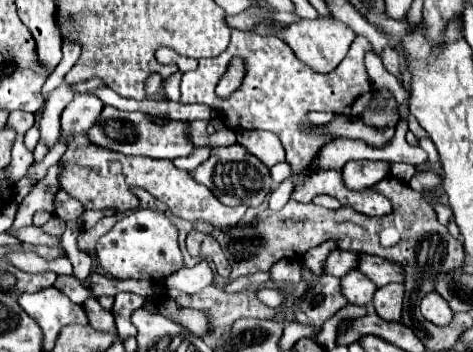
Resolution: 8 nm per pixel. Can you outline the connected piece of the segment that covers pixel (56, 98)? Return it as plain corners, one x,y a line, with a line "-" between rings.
61,83
51,95
49,95
49,101
45,105
45,111
43,111
43,117
41,117
41,123
39,123
39,133
41,133
41,141
47,145
47,149
51,149
55,143
57,143
57,137
59,137
59,119
61,119
61,113
65,109
65,105
73,99
73,91
69,89
67,83

